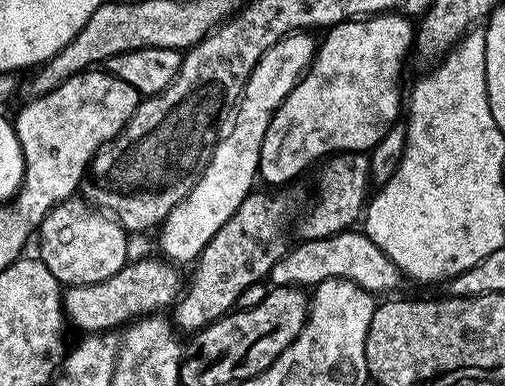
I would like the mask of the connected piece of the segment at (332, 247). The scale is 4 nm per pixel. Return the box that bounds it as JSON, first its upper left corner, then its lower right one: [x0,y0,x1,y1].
[270,229,402,293]

